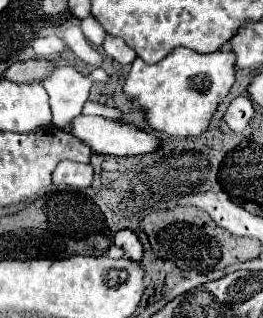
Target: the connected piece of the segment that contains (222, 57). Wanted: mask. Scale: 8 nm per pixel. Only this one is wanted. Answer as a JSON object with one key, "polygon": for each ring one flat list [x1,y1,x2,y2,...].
{"polygon":[[177,48,157,64,145,64,137,58,127,76,125,94,141,104,149,124,157,132,177,138,199,136,207,130,217,104,229,94,235,82,233,66,235,54,231,50,199,54,189,48]]}

